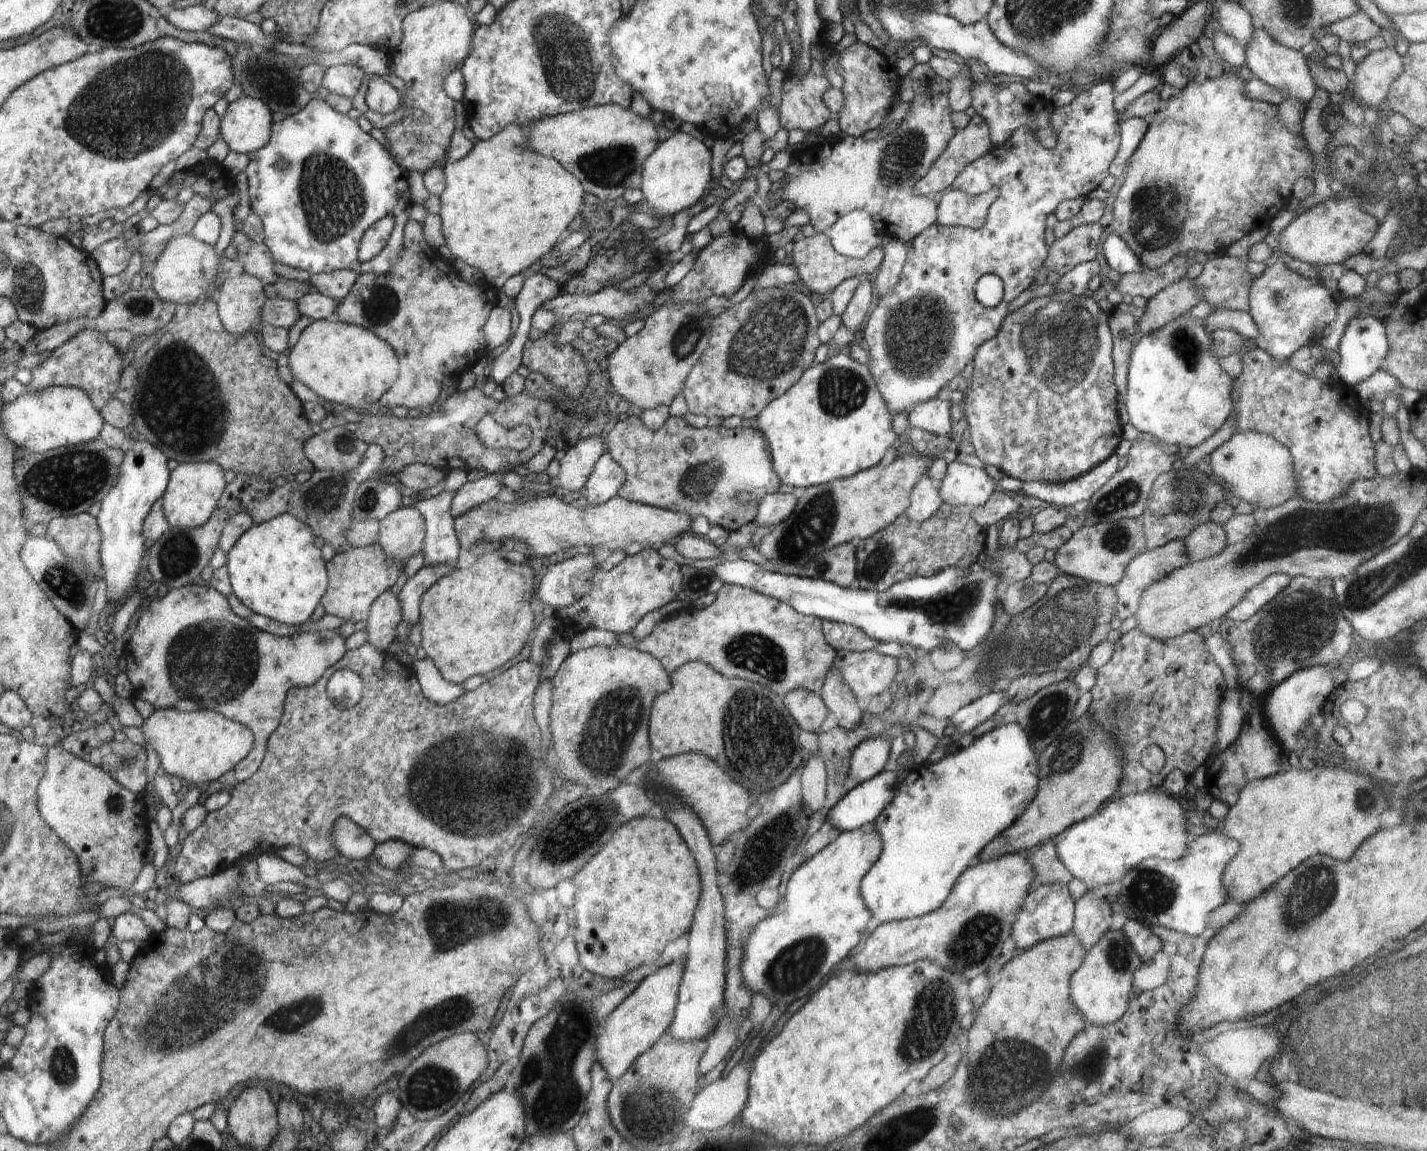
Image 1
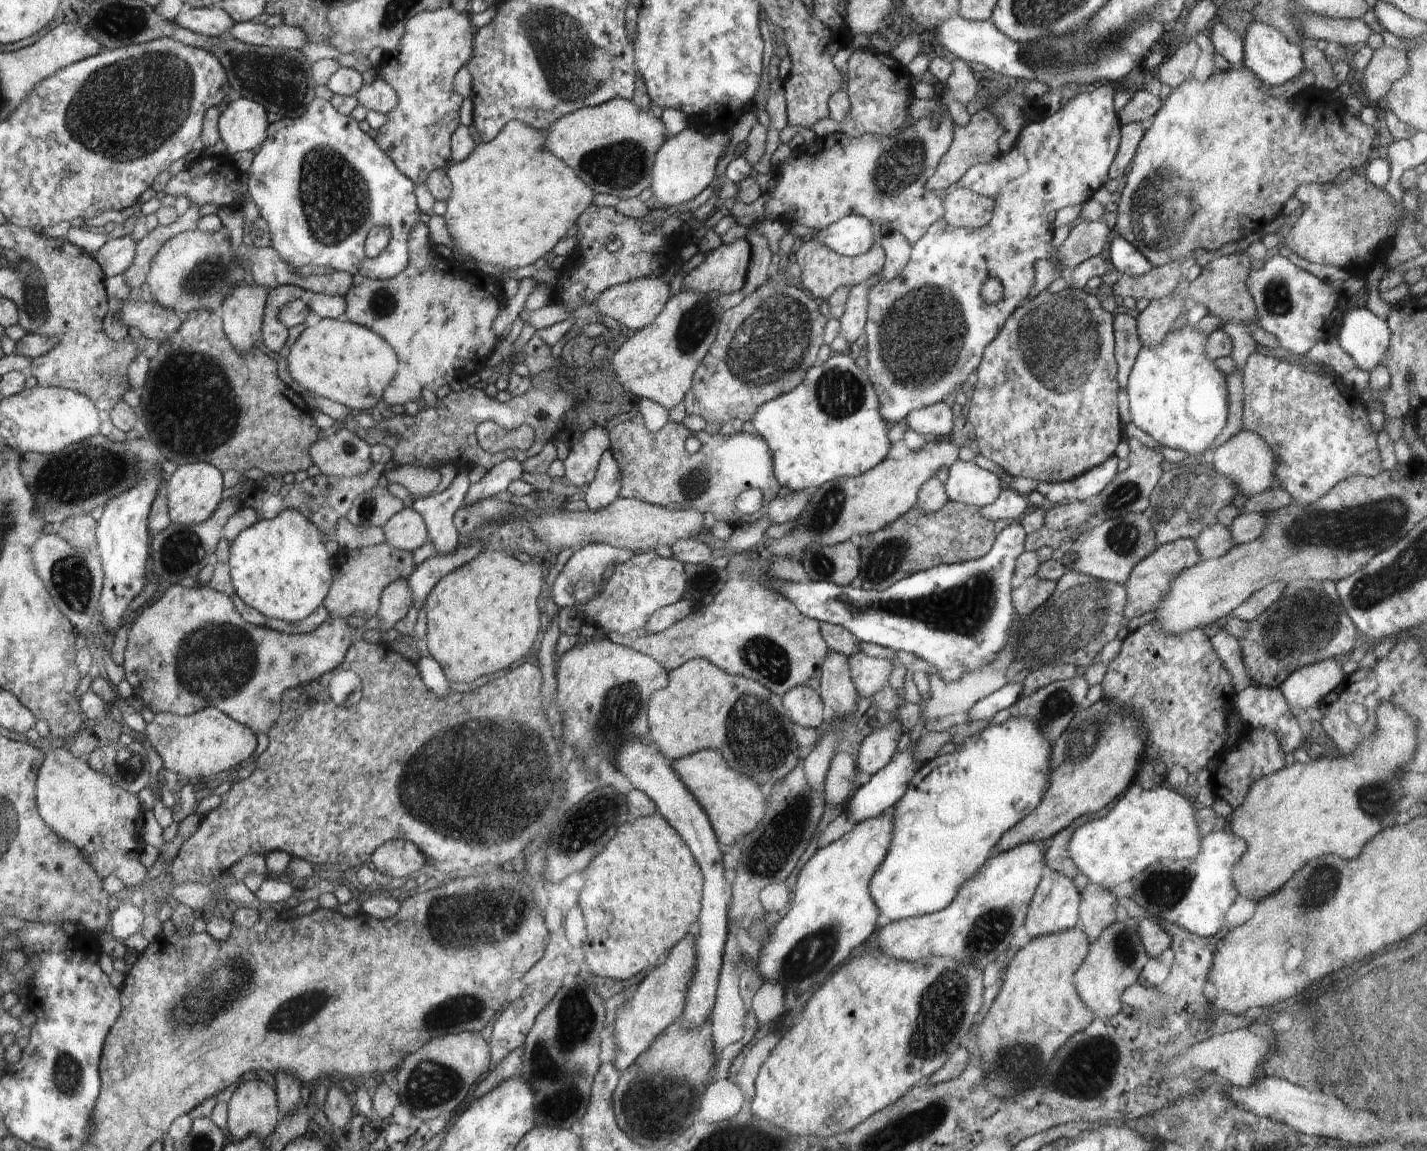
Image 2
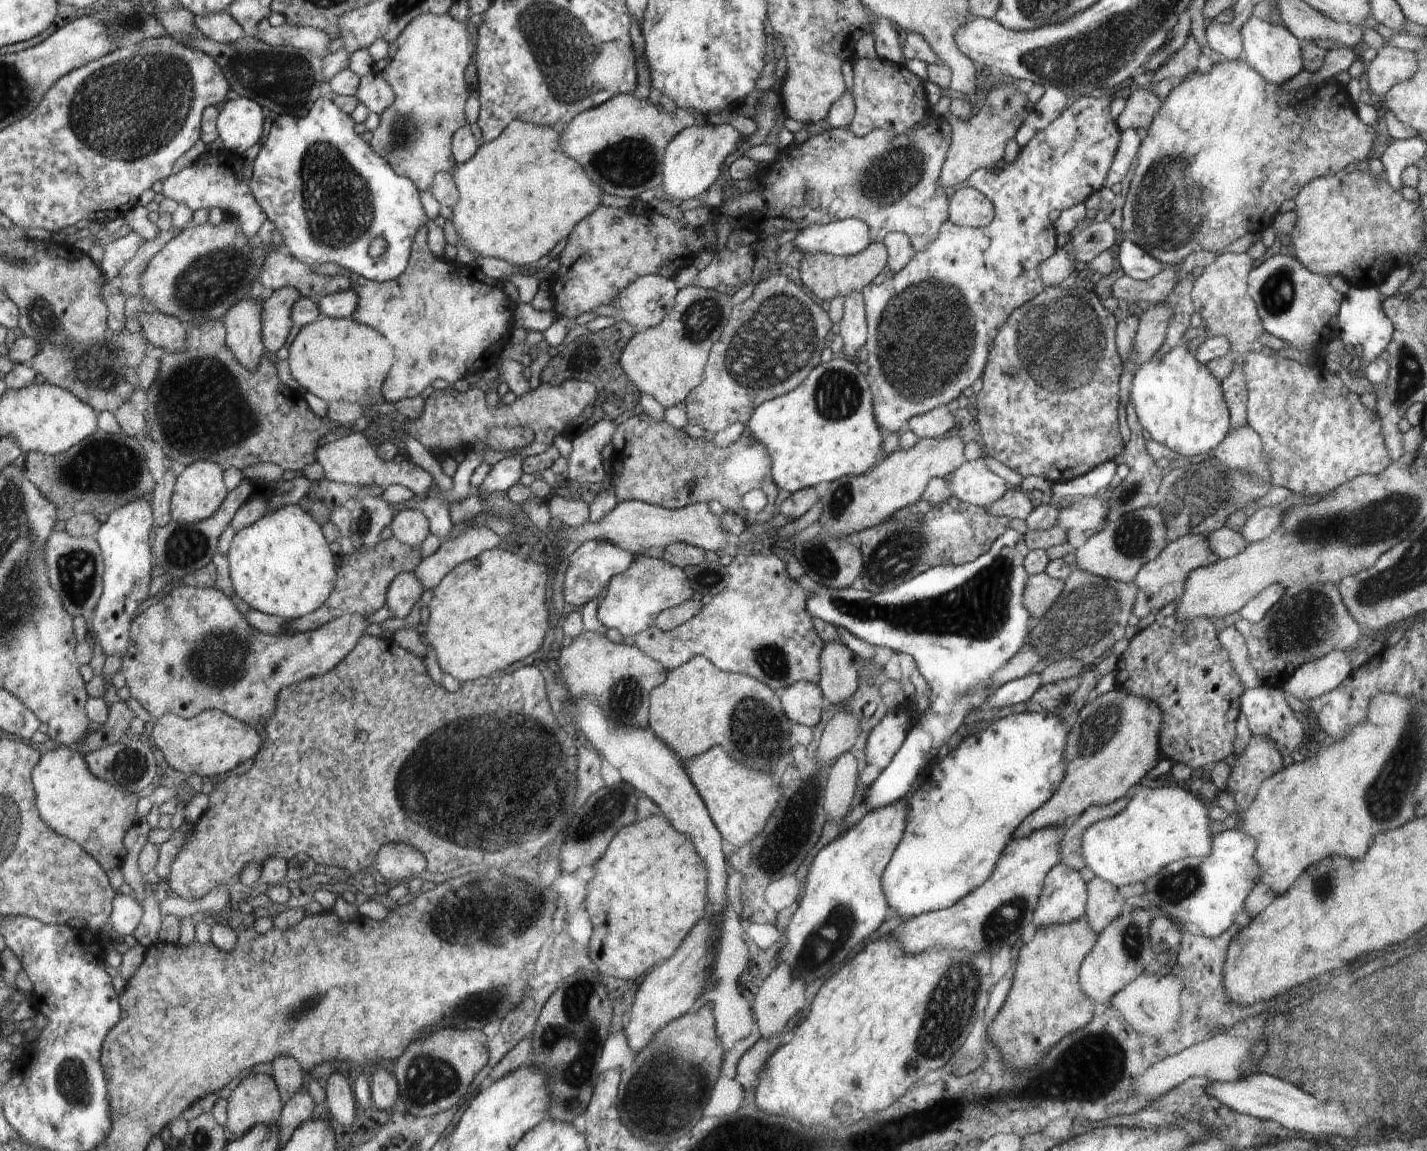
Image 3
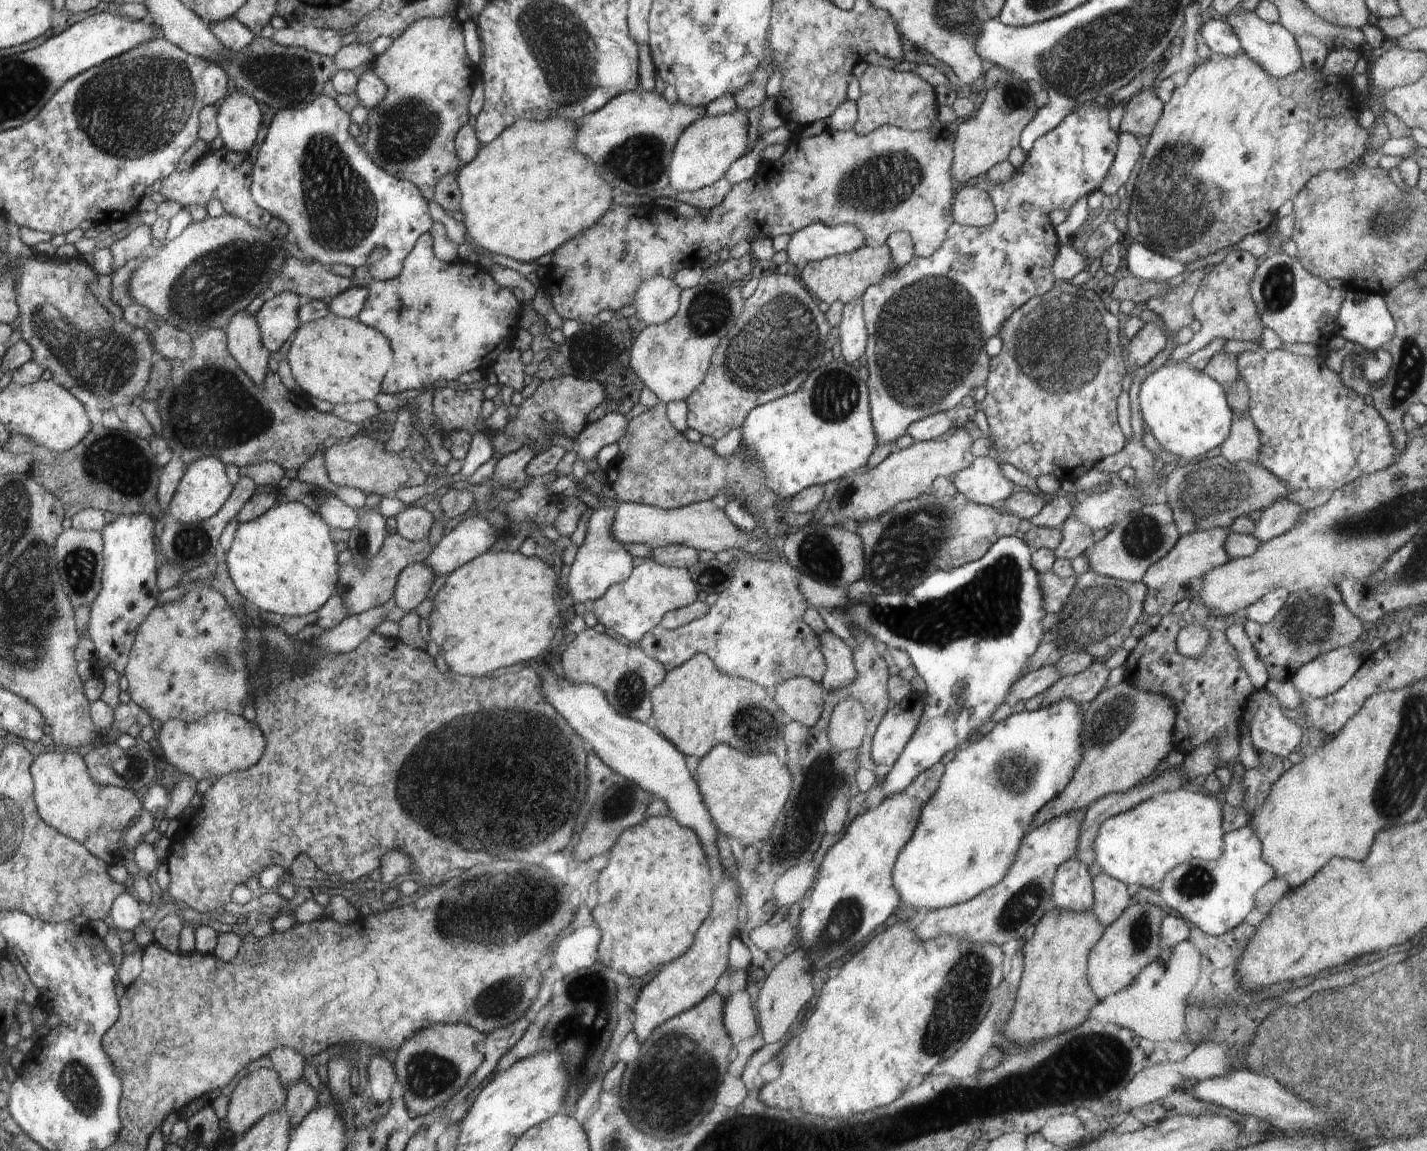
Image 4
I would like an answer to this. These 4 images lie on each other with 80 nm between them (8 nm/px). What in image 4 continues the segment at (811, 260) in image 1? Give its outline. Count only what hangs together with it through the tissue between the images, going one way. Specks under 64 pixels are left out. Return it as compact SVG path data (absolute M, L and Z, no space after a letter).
M862 245L854 252L826 257L808 264L806 269L802 270L802 280L806 282L807 289L826 304L842 301L845 305L853 300L861 300L870 285L883 279L882 274L888 270L890 264L890 251L886 245L878 248Z

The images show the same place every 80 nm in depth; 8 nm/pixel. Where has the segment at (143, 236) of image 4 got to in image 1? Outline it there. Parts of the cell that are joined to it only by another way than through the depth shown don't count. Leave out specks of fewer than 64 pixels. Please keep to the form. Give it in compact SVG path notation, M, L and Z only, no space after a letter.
M116 237L101 244L92 255L100 267L101 274L112 276L120 274L128 266L132 252L126 248L122 237Z

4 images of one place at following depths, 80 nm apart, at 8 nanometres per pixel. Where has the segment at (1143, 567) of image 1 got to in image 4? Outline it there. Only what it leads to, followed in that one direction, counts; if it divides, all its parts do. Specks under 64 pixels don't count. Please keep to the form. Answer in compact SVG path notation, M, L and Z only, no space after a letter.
M1217 527L1182 535L1174 548L1164 558L1154 562L1142 576L1142 584L1146 584L1146 598L1142 604L1142 612L1150 617L1152 615L1162 617L1169 614L1177 602L1184 599L1192 602L1197 599L1206 572L1224 566L1231 559L1226 554L1226 542L1230 534L1232 533L1228 529Z

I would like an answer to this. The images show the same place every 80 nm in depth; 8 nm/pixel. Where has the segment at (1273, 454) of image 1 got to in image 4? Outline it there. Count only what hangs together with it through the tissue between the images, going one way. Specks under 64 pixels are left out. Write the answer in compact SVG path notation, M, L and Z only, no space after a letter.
M1234 415L1229 438L1220 446L1221 456L1229 462L1251 461L1259 464L1259 433L1250 416Z

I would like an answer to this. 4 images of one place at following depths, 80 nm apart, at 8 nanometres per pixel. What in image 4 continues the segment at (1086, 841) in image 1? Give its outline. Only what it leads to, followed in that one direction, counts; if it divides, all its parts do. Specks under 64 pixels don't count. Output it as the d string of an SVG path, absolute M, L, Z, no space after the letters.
M1199 789L1156 794L1127 812L1104 820L1094 842L1101 873L1124 884L1154 887L1170 870L1192 858L1214 861L1222 854L1222 805Z

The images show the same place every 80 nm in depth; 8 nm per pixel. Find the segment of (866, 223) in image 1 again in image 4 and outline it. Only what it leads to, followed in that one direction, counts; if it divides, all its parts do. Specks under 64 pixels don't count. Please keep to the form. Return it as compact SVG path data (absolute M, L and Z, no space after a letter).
M814 223L793 233L785 250L790 264L806 269L810 263L854 252L862 245L863 236L858 227Z

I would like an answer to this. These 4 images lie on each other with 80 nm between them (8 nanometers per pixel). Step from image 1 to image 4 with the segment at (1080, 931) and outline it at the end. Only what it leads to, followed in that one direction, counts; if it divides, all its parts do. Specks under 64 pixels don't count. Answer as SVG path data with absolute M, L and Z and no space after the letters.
M1106 874L1094 876L1093 888L1095 902L1092 912L1103 927L1115 922L1132 902L1127 885Z

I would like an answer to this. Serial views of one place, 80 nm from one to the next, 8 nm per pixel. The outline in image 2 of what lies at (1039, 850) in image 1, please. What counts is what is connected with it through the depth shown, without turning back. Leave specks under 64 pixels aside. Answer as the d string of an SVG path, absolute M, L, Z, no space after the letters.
M1112 805L1101 808L1099 811L1088 815L1087 818L1080 818L1071 822L1064 830L1057 832L1053 837L1048 839L1047 846L1047 866L1048 868L1062 873L1065 877L1073 879L1078 873L1079 868L1070 858L1068 845L1072 838L1073 832L1086 821L1104 818L1112 808Z

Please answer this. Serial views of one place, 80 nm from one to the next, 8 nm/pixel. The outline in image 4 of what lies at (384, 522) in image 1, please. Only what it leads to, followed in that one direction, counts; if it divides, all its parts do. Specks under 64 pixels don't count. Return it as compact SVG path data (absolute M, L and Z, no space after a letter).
M408 504L396 519L397 531L409 541L419 541L428 537L433 523L432 513L414 504Z

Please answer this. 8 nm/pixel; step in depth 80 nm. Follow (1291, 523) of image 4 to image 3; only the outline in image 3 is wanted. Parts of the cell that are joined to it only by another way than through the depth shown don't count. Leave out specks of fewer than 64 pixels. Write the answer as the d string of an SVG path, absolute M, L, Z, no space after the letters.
M1273 506L1260 507L1254 510L1254 513L1252 513L1249 516L1249 519L1246 520L1246 522L1244 523L1240 534L1245 539L1248 539L1250 543L1266 540L1275 531L1275 529L1277 529L1282 524L1282 520L1285 515L1285 510L1288 509Z

